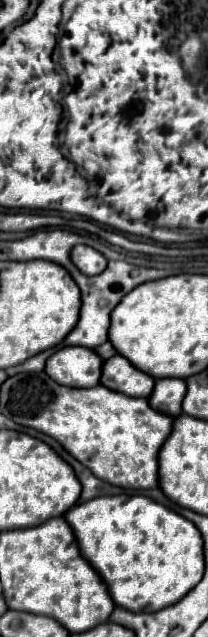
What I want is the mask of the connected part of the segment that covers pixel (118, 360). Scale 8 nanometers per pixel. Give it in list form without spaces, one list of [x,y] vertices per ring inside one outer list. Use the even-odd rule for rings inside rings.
[[[115,355],[103,363],[99,383],[117,393],[147,399],[153,391],[155,379],[149,377],[147,373],[135,369],[123,355]]]

